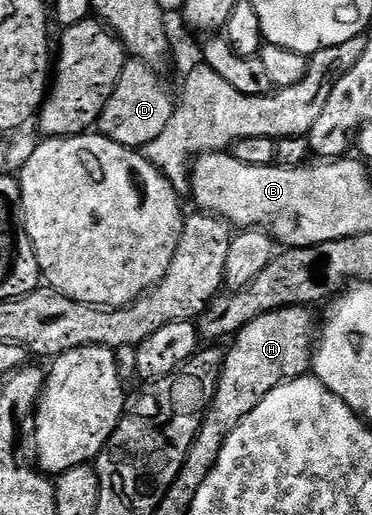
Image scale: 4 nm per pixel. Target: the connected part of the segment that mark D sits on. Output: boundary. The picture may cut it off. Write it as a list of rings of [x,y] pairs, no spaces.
[[[139,60],[125,61],[116,87],[104,105],[104,111],[98,116],[99,133],[105,134],[110,140],[114,140],[123,146],[133,148],[147,148],[170,124],[174,103],[168,86],[156,75],[155,65]]]

